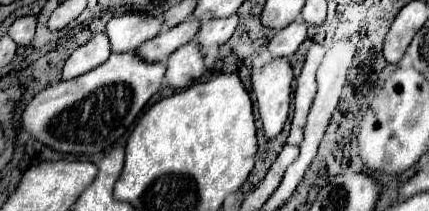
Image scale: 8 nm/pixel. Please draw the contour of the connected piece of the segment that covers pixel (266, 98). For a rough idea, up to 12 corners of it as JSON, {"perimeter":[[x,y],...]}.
{"perimeter":[[292,68],[252,70],[262,130],[274,140],[288,118]]}

